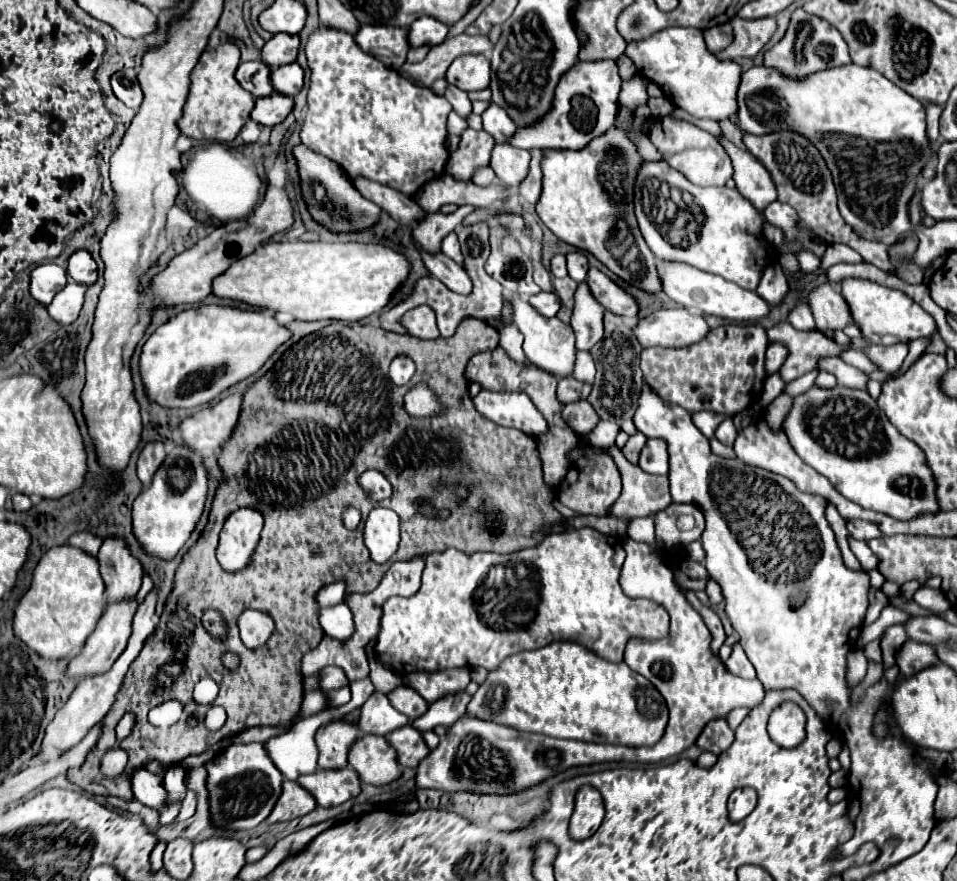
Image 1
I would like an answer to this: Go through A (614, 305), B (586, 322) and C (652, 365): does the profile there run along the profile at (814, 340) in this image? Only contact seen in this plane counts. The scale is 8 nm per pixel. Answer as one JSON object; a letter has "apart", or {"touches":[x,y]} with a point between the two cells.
{"A":"apart","B":"apart","C":{"touches":[767,337]}}

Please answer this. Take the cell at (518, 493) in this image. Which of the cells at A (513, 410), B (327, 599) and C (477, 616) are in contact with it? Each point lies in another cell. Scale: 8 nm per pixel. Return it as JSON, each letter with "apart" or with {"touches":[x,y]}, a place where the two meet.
{"A":{"touches":[498,424]},"B":{"touches":[328,584]},"C":{"touches":[486,551]}}

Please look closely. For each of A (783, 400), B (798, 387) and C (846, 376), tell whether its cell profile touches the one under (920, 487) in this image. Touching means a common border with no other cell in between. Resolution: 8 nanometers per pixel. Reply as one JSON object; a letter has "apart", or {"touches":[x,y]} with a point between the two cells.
{"A":{"touches":[787,413]},"B":{"touches":[803,391]},"C":{"touches":[851,387]}}

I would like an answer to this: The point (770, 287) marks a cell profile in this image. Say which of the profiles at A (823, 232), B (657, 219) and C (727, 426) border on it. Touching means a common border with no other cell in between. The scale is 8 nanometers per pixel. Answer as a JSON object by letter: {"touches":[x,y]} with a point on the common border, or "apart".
{"A":"apart","B":{"touches":[762,273]},"C":"apart"}

